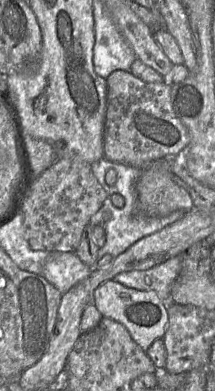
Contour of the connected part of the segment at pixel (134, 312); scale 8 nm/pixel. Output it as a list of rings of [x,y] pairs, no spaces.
[[[111,279],[96,288],[93,304],[95,304],[103,317],[108,317],[121,323],[132,339],[146,352],[155,340],[163,339],[168,325],[169,303],[174,302],[164,302],[155,291],[128,288]]]

